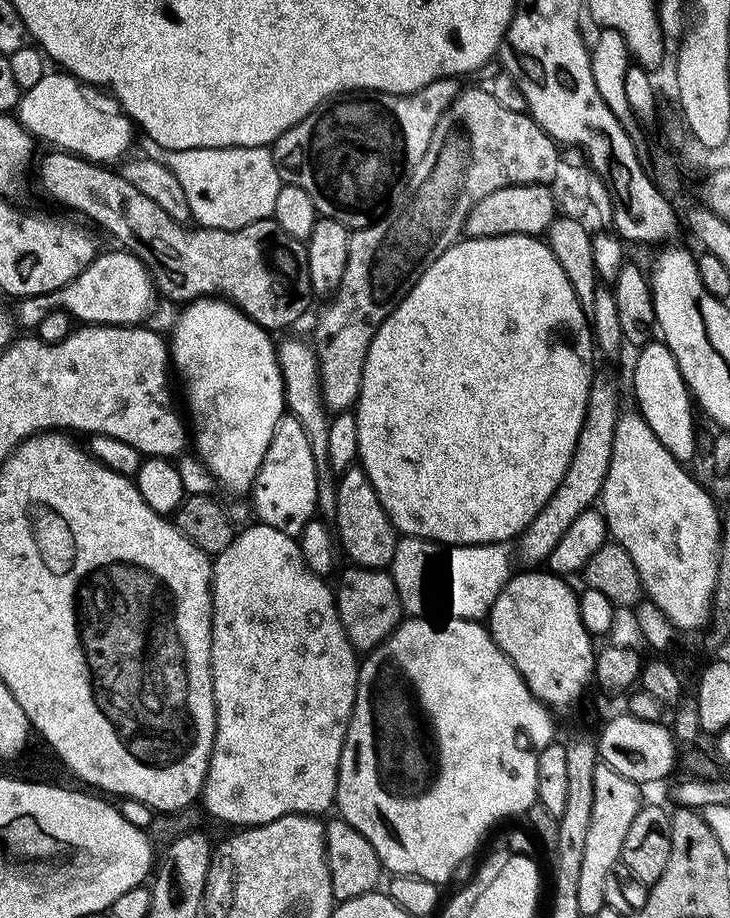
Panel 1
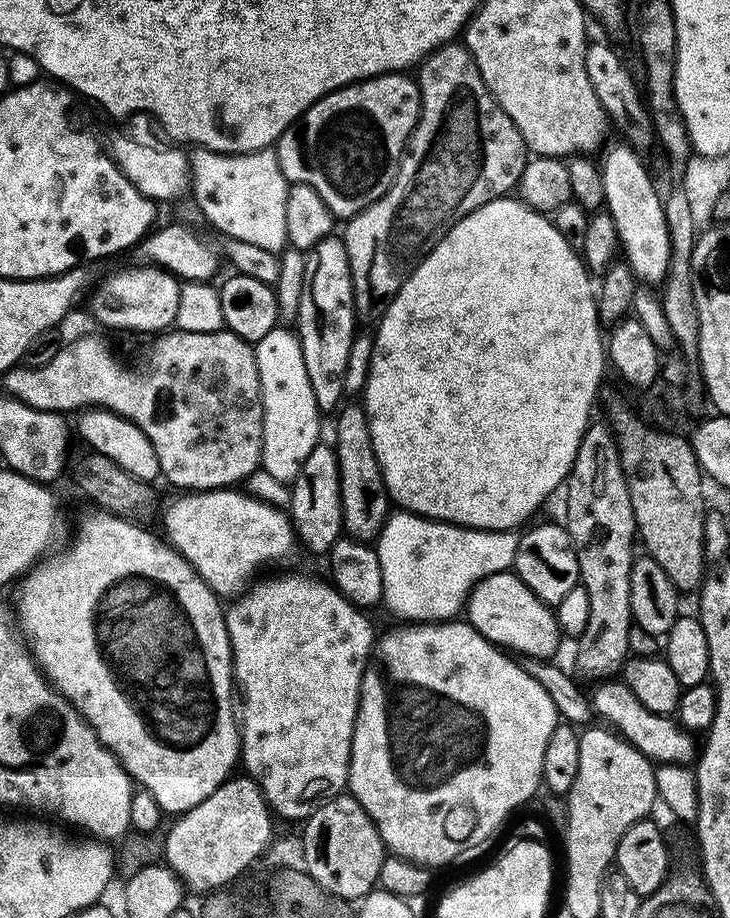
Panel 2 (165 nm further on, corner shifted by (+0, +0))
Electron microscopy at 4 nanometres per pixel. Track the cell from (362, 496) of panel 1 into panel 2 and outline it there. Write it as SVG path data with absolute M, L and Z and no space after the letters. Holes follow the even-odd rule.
M360 402L348 403L345 403L334 416L334 447L340 475L343 531L354 540L372 542L380 535L382 526L390 515L390 497L388 488L384 485L382 470L378 466L378 458L374 454L374 442L365 405Z

